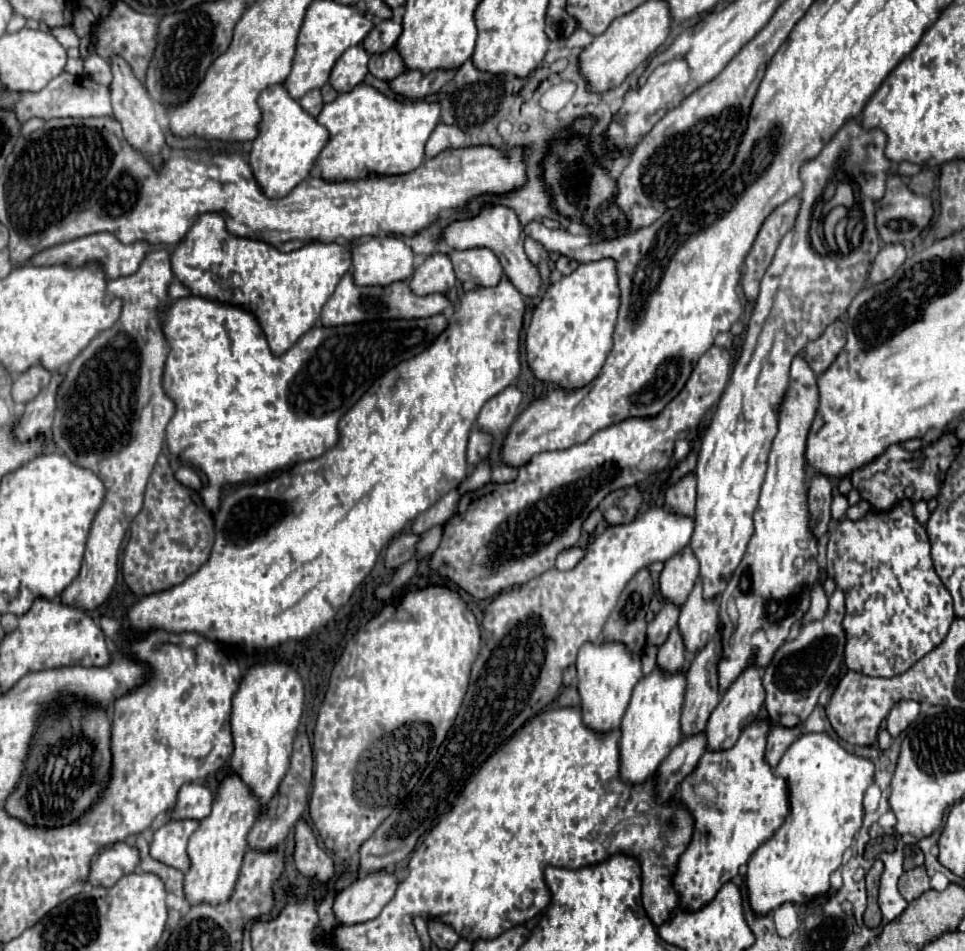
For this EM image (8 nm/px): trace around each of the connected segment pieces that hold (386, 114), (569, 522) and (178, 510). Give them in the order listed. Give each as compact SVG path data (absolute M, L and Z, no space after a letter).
M361 83L349 93L341 93L335 101L327 103L317 117L317 121L329 129L331 141L321 151L317 159L317 167L321 169L321 177L327 181L343 181L343 179L363 179L367 173L375 171L381 175L401 175L417 169L425 159L425 143L433 129L441 119L441 105L427 101L399 101L395 97L383 95L375 87Z
M713 345L713 347L699 359L699 363L695 365L695 369L693 369L693 373L691 373L687 385L683 387L683 391L665 407L665 411L661 411L661 415L651 417L651 419L625 419L625 421L621 421L621 423L617 423L617 425L613 425L613 427L607 427L607 429L597 431L597 435L593 435L587 443L573 445L573 447L569 447L569 449L565 449L565 451L549 451L549 453L533 455L533 459L531 459L529 463L525 463L525 465L519 467L519 475L517 475L515 481L509 481L509 483L487 483L485 487L481 487L481 489L477 489L477 491L471 491L471 493L461 495L457 511L455 511L455 513L451 515L451 519L447 519L447 523L443 525L443 539L441 539L441 545L439 545L437 551L431 555L431 561L429 561L431 571L435 571L435 573L439 573L441 577L449 579L451 583L455 583L459 589L467 591L467 593L469 593L471 597L475 597L475 599L489 599L489 597L495 597L497 593L505 591L505 589L511 589L511 587L517 587L517 585L525 585L525 583L529 583L529 579L535 579L537 575L543 575L547 569L555 567L557 555L559 555L561 551L567 551L567 549L571 549L573 545L577 545L577 541L579 541L579 537L581 537L581 527L583 527L585 519L589 517L591 511L595 511L595 509L599 507L599 503L601 503L601 499L605 499L605 495L609 495L611 491L621 489L621 487L637 485L637 483L641 483L645 477L649 477L653 471L659 473L659 471L663 471L663 469L669 465L671 455L673 455L673 443L675 443L677 439L685 439L685 437L691 437L691 435L695 433L697 425L703 421L703 417L707 415L707 411L709 411L709 409L719 401L719 397L723 395L723 389L725 389L725 385L727 385L727 381L729 381L729 371L731 371L731 355L729 355L725 349Z
M159 455L145 489L145 503L131 523L131 539L123 555L123 579L139 595L167 591L183 583L201 565L207 563L215 541L213 515L205 509L201 495L177 483L169 459Z

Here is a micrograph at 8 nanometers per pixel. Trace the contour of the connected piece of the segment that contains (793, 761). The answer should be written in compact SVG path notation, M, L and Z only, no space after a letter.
M805 733L791 743L791 747L781 757L779 765L773 769L777 777L783 777L789 787L789 815L781 829L763 843L749 859L747 865L747 893L749 905L757 915L769 915L773 909L785 903L803 905L813 897L825 895L829 891L829 877L841 865L843 853L849 849L853 835L861 829L863 821L863 793L873 783L873 763L847 753L837 741L827 733Z

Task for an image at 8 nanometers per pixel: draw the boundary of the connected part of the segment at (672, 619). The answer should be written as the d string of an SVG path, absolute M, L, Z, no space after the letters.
M665 603L665 607L659 611L659 615L647 627L649 645L661 647L667 641L671 629L677 625L677 617L679 617L679 607L671 605L671 603Z

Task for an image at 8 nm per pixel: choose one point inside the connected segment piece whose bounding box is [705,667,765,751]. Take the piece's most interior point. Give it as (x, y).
(739, 706)

